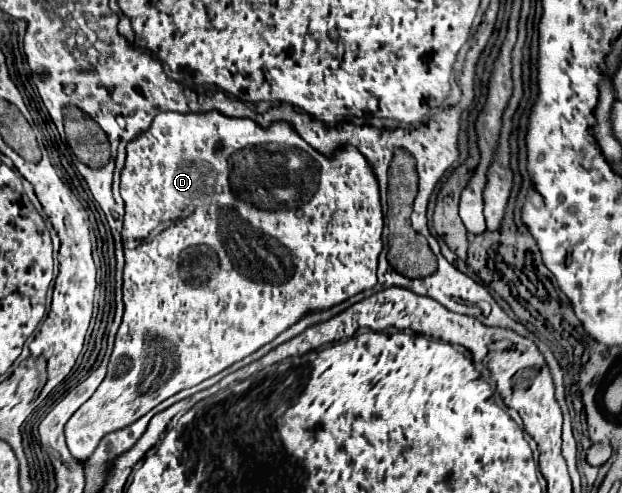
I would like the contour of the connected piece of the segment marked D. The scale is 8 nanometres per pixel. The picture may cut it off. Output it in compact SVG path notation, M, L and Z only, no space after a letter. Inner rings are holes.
M218 110L200 112L200 114L180 114L180 112L160 112L152 126L144 132L140 132L128 146L126 146L126 164L122 168L122 182L120 182L120 194L126 204L124 214L124 230L122 230L122 244L124 244L124 318L116 334L114 350L108 362L108 374L104 382L98 386L98 390L72 414L72 418L66 422L66 444L74 458L86 460L92 456L98 442L110 434L116 432L132 422L136 422L140 416L150 412L154 406L158 406L162 400L174 396L176 392L184 388L192 388L200 384L202 380L226 370L234 362L250 356L264 344L272 342L278 334L282 334L286 328L302 320L306 314L316 310L328 310L350 296L370 290L376 286L376 268L378 268L378 256L382 252L382 230L384 230L384 214L380 206L380 192L378 192L378 178L374 176L374 168L368 164L366 156L358 152L354 146L342 146L334 152L334 156L322 156L316 148L306 144L296 128L286 122L278 120L272 122L268 128L262 128L250 118L230 118L224 116ZM230 186L240 194L242 200L252 202L256 208L262 208L264 212L278 214L278 232L274 236L218 236L218 216L226 204L230 204Z

